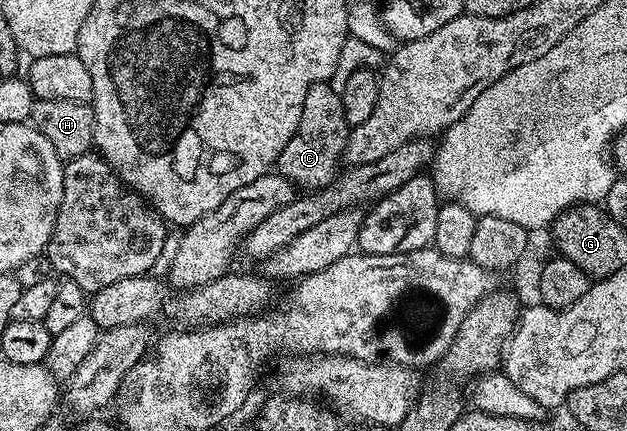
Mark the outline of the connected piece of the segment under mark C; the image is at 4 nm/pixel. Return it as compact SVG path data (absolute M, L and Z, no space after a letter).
M314 83L307 91L307 99L303 99L303 111L299 115L299 127L277 157L276 172L298 190L303 189L301 191L320 191L333 184L339 173L337 164L342 164L345 155L351 126L345 118L341 94L331 86L329 83Z

